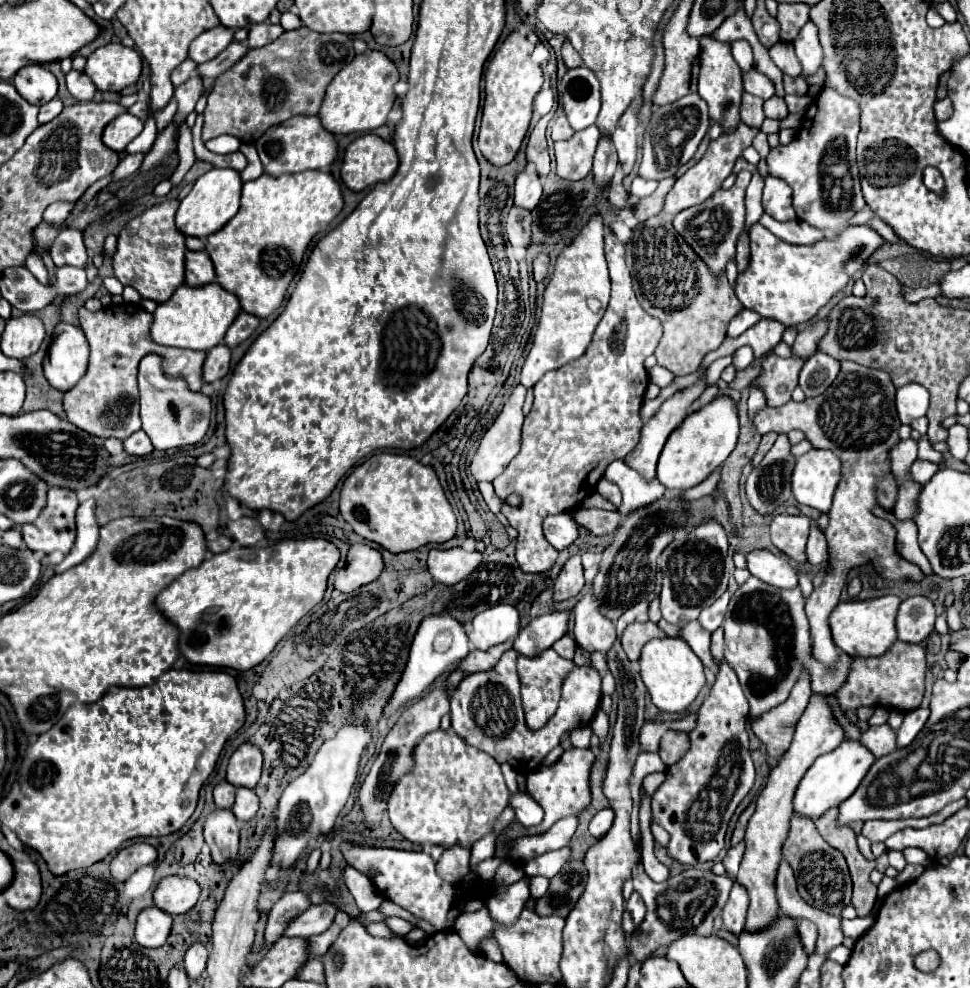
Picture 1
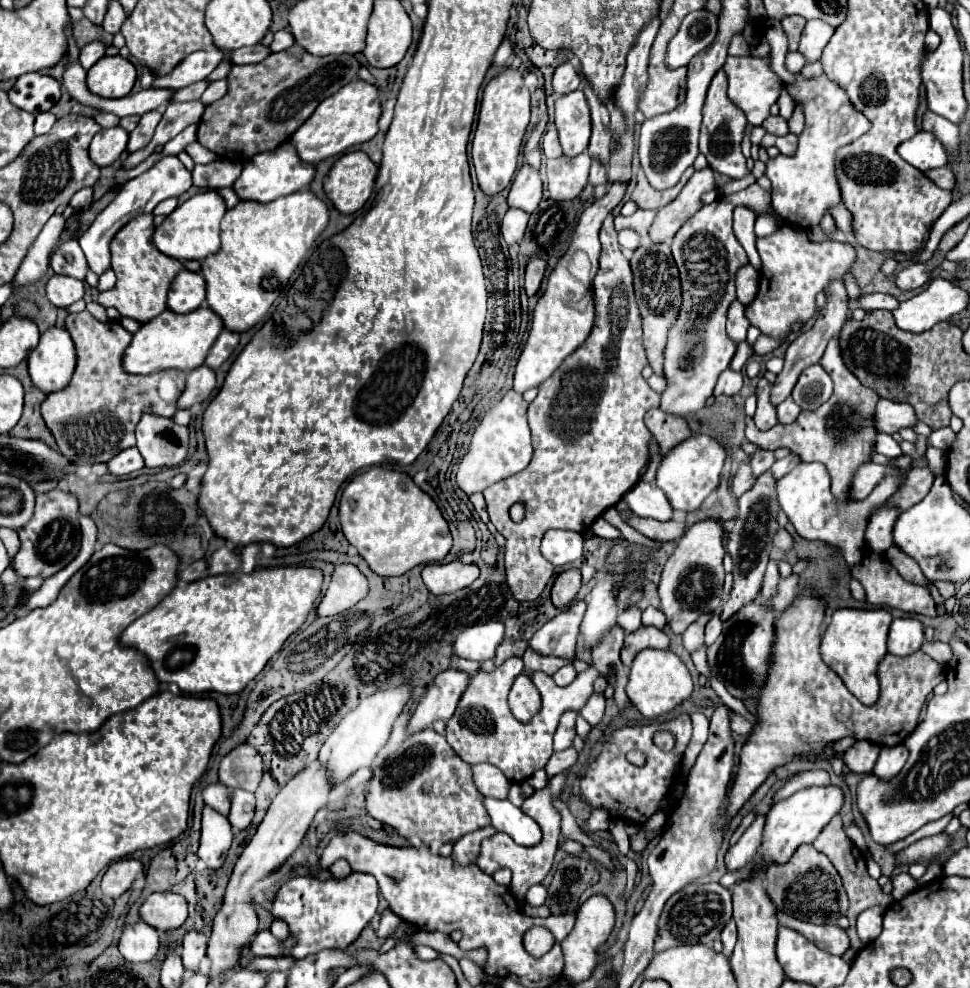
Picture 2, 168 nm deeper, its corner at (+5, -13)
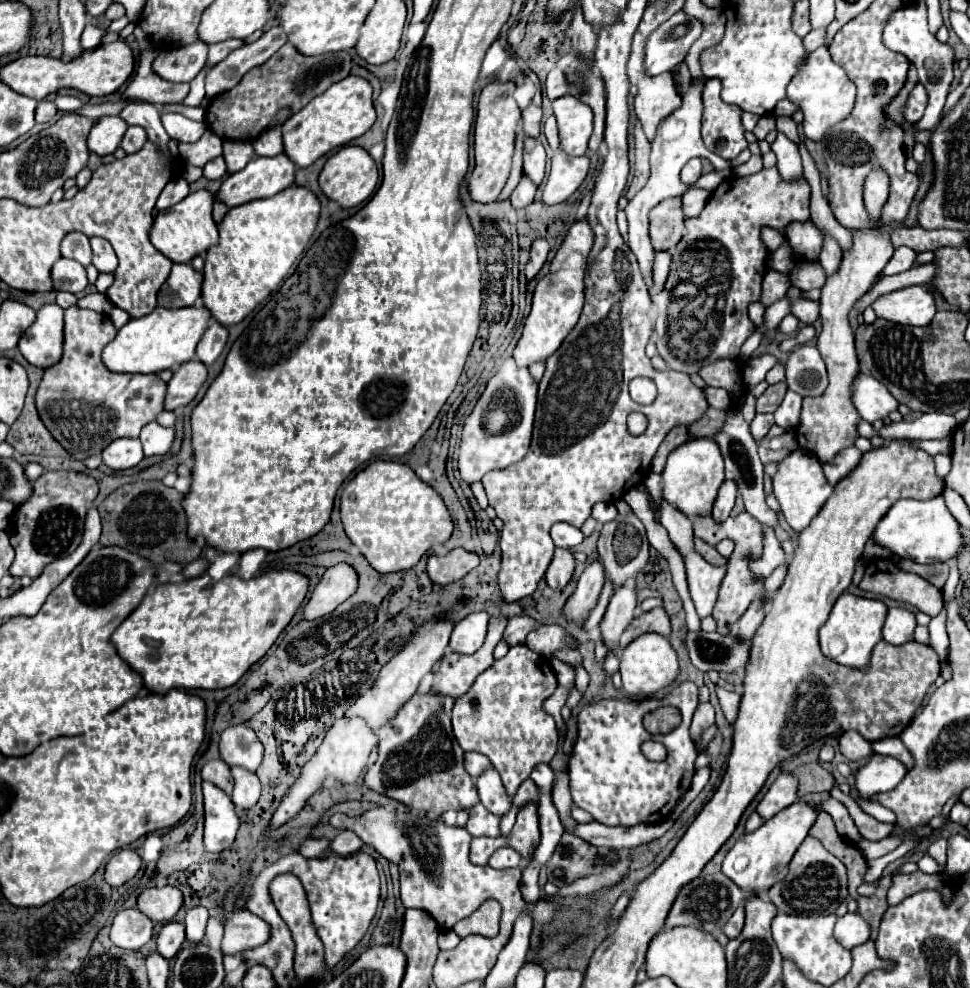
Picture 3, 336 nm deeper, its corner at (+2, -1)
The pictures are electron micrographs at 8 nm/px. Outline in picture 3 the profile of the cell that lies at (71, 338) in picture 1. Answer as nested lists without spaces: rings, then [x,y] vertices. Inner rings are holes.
[[[45,304],[37,312],[37,320],[25,330],[19,340],[19,350],[25,360],[37,368],[49,368],[63,356],[63,308],[57,304]]]

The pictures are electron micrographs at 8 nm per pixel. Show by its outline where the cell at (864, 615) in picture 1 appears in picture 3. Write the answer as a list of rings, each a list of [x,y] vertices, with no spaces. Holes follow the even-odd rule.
[[[843,592],[835,602],[829,620],[819,630],[819,642],[821,642],[823,654],[835,660],[837,664],[865,670],[869,666],[875,644],[883,640],[881,628],[885,624],[885,616],[887,616],[887,606],[881,600],[861,598],[861,596]]]

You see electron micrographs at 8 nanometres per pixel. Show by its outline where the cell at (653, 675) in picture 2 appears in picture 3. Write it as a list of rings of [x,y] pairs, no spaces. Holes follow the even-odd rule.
[[[645,634],[639,636],[631,646],[623,650],[621,656],[621,676],[623,688],[631,696],[655,696],[661,690],[669,688],[679,676],[679,658],[671,642],[661,634]]]

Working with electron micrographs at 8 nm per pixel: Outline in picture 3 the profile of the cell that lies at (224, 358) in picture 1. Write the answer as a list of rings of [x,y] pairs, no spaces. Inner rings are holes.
[[[199,360],[185,362],[173,372],[173,378],[167,382],[167,398],[165,398],[165,410],[177,410],[179,406],[189,404],[199,388],[207,380],[207,366]]]

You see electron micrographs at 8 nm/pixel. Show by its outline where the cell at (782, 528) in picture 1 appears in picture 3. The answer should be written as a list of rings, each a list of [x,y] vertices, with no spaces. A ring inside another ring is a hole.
[[[737,408],[727,412],[727,422],[725,422],[723,430],[719,434],[715,434],[715,442],[719,444],[721,454],[725,458],[725,470],[729,470],[729,474],[737,482],[744,506],[749,510],[749,514],[759,518],[759,522],[763,522],[765,526],[775,528],[777,526],[777,514],[765,504],[764,465],[761,464],[761,460],[757,456],[757,442],[749,432],[749,424],[743,422],[743,416],[739,414]]]

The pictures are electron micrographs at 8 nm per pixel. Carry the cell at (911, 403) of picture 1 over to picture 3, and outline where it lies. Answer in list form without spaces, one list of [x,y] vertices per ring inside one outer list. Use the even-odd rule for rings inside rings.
[[[859,374],[859,378],[855,380],[853,402],[861,418],[867,422],[883,420],[899,408],[899,402],[893,398],[893,394],[881,382],[875,382],[875,378],[869,378],[865,374]]]

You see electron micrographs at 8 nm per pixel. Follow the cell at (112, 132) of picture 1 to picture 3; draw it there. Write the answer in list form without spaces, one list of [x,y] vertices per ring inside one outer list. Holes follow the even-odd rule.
[[[103,116],[103,118],[99,118],[91,128],[89,150],[99,154],[99,156],[113,154],[119,148],[125,130],[127,130],[127,122],[121,120],[119,116]]]

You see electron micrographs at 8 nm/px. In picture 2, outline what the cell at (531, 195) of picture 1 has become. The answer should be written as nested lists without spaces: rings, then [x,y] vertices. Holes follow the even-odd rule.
[[[522,164],[522,168],[518,170],[512,186],[510,186],[510,194],[508,194],[508,206],[512,208],[520,208],[524,212],[534,212],[536,206],[542,200],[542,180],[538,170],[532,170],[532,166]]]

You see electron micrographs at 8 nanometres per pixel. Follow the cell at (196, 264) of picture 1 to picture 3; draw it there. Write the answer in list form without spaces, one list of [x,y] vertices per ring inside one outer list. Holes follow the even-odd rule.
[[[173,264],[173,270],[157,294],[157,302],[163,308],[193,306],[201,296],[203,274],[193,270],[191,264]]]

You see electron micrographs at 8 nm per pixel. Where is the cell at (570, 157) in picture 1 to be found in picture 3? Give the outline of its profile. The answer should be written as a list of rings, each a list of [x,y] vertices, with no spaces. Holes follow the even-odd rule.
[[[557,150],[551,160],[551,172],[543,190],[543,202],[557,204],[565,202],[585,180],[589,172],[587,156],[569,156],[563,150]]]

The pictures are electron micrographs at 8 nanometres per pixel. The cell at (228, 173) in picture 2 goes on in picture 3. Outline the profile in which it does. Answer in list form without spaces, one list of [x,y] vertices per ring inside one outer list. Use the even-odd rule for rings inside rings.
[[[219,156],[219,158],[215,158],[215,160],[209,160],[209,162],[203,166],[203,176],[205,176],[207,180],[217,180],[217,178],[221,178],[221,176],[225,176],[225,174],[227,174],[227,164],[225,164],[223,156]]]

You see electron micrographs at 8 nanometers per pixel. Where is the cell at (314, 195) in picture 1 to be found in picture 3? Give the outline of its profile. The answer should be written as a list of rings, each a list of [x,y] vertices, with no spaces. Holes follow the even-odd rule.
[[[291,186],[271,198],[229,208],[219,224],[219,242],[207,250],[201,298],[223,326],[239,324],[265,302],[307,248],[321,212],[319,198],[305,186]]]

